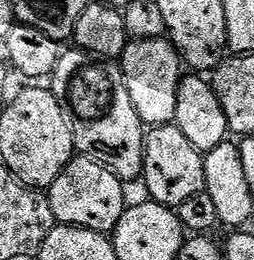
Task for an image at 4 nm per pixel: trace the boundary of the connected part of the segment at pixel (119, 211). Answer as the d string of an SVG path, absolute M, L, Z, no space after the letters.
M75 157L59 173L59 177L47 188L49 204L54 220L66 227L82 227L102 233L112 233L119 225L127 206L126 184L94 159Z

